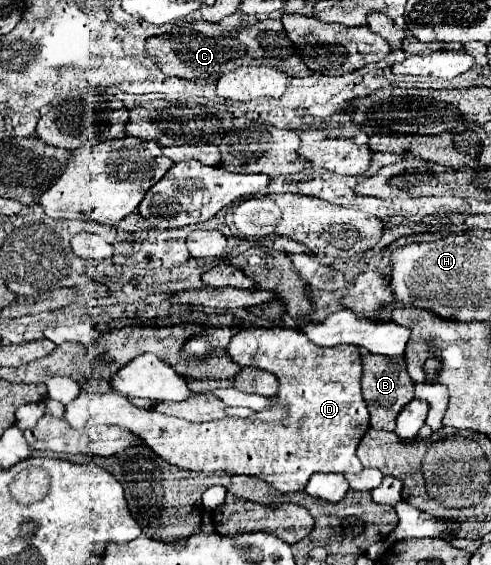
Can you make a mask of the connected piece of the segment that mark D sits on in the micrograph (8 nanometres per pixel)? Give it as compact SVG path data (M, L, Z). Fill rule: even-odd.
M246 327L238 331L228 347L230 357L240 367L258 367L274 373L280 381L278 391L278 407L270 411L258 411L248 419L240 417L224 417L220 421L206 421L206 423L192 423L178 417L168 417L158 413L156 409L144 409L132 405L124 395L116 391L104 395L90 395L80 393L74 403L66 407L64 419L80 429L86 425L116 425L122 429L132 431L138 435L154 453L158 453L164 461L196 471L196 473L212 473L224 471L234 475L258 475L266 483L270 483L280 493L292 493L306 487L306 481L312 473L360 473L364 467L356 457L356 447L364 433L370 429L368 423L368 409L360 393L360 351L354 345L338 345L338 347L318 347L304 339L298 329L284 329L284 327Z

